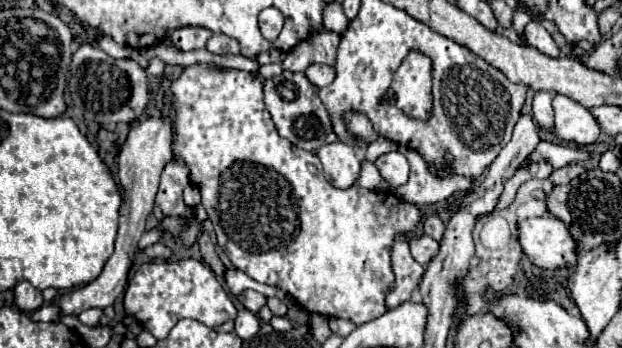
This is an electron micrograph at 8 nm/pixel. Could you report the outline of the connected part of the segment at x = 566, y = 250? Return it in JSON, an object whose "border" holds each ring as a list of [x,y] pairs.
{"border":[[[542,217],[542,219],[526,219],[518,223],[518,241],[522,245],[524,255],[542,269],[560,269],[560,267],[574,267],[578,255],[574,253],[574,241],[566,229],[566,225],[556,217]]]}

